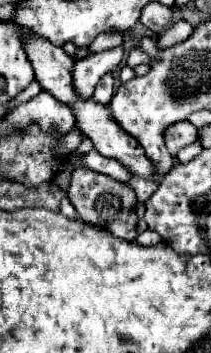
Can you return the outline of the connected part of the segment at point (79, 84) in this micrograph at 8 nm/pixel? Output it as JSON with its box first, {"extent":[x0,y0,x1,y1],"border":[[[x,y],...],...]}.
{"extent":[73,46,125,99],"border":[[[119,46],[77,61],[75,71],[73,71],[73,89],[75,89],[77,97],[89,99],[93,95],[97,81],[105,73],[109,73],[109,63],[111,63],[111,67],[119,67],[124,56],[125,50],[123,46]]]}

